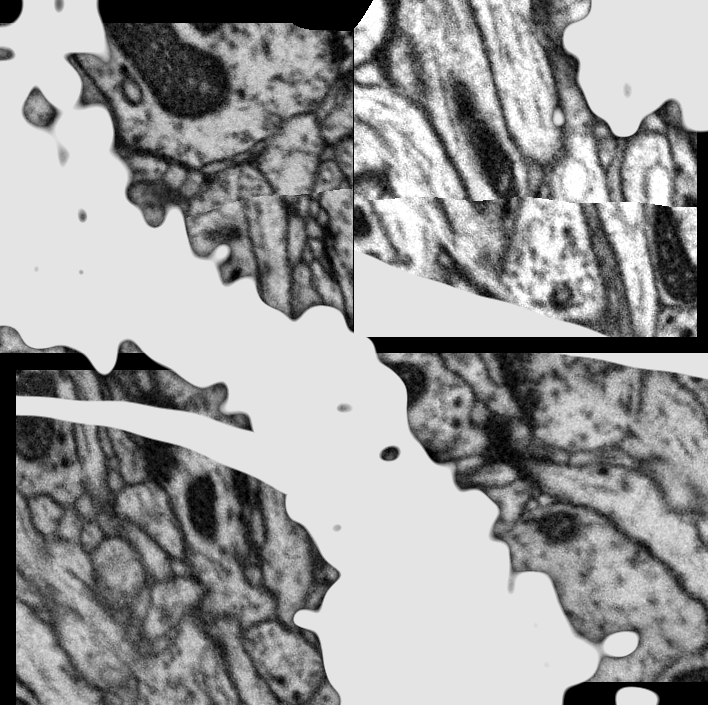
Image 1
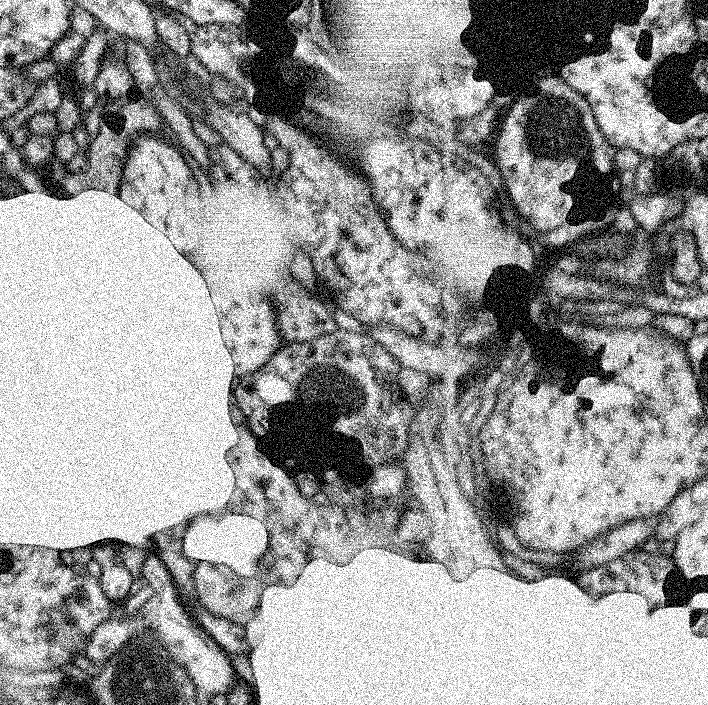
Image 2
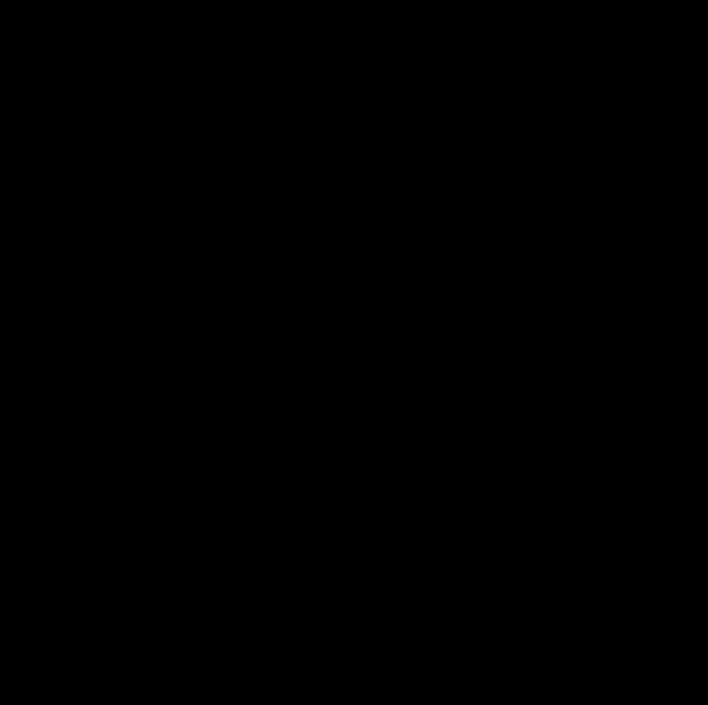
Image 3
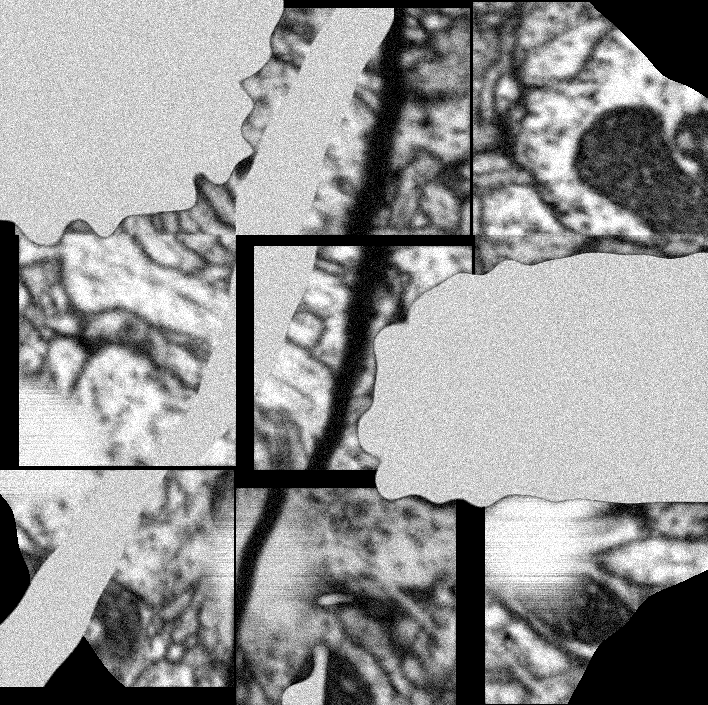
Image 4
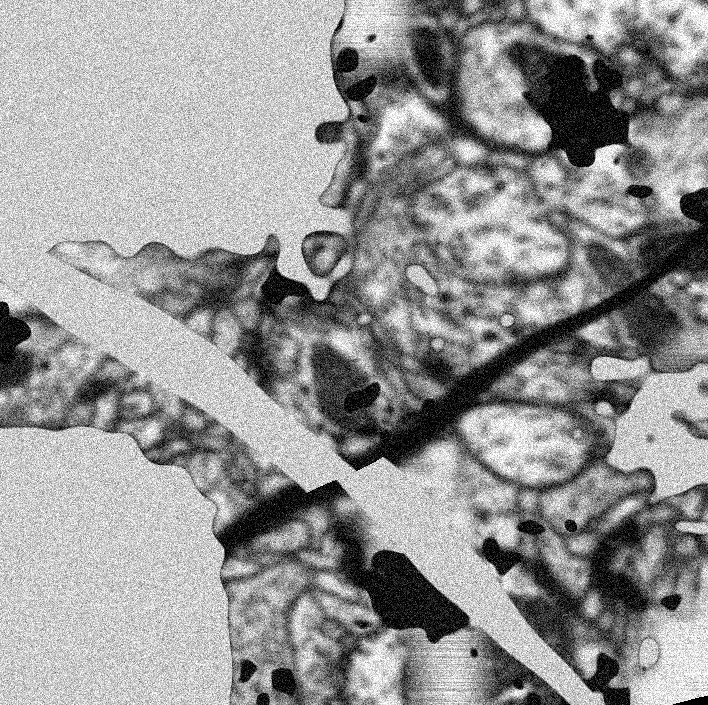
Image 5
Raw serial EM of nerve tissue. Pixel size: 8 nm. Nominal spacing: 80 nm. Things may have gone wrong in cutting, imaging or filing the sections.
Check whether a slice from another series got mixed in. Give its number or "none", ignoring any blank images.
none

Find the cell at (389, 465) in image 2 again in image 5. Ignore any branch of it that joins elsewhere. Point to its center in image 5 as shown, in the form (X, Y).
(227, 333)

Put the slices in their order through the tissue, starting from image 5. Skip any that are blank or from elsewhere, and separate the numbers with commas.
5, 2, 4, 1

